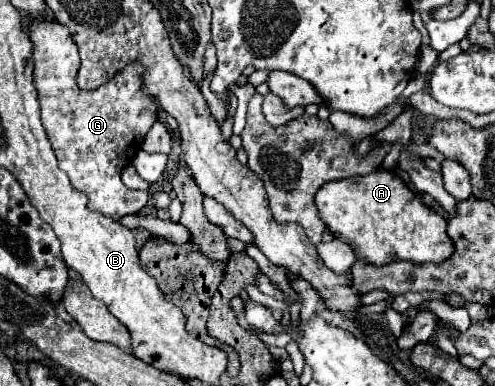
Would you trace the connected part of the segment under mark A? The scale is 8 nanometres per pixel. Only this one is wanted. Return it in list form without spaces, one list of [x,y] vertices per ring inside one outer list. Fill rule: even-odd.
[[[375,170],[367,176],[327,182],[315,194],[315,204],[321,222],[345,240],[357,260],[379,268],[391,262],[441,262],[453,252],[453,242],[447,240],[447,222],[427,208],[421,198],[403,186],[403,180],[389,170]]]

